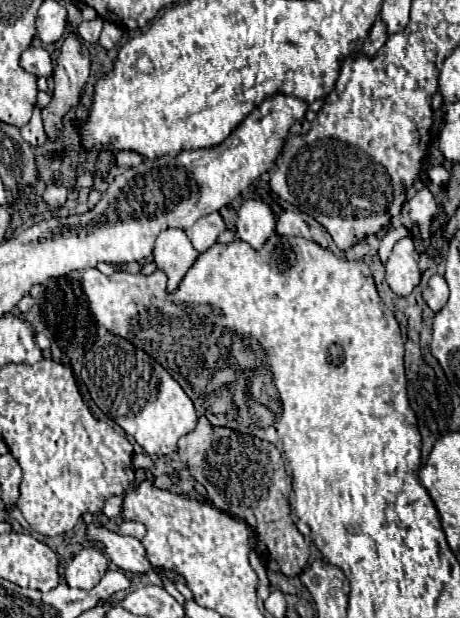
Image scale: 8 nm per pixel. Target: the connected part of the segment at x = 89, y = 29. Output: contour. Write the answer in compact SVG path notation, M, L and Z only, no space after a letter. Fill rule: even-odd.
M95 17L93 21L83 21L77 29L79 37L87 43L97 43L99 41L99 35L101 35L101 29L103 29L103 19L101 17Z

